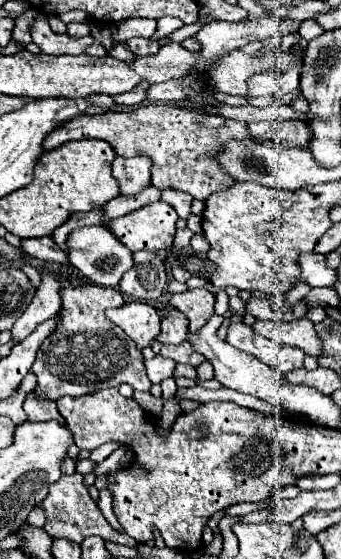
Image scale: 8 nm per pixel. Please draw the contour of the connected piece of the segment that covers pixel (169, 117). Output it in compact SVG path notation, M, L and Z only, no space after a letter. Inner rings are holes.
M148 104L148 106L138 106L134 110L108 110L102 114L80 114L64 124L60 124L56 130L52 130L46 140L44 140L44 150L54 150L66 142L72 140L82 140L82 138L98 138L104 140L112 146L112 150L118 156L130 158L130 156L148 156L152 158L152 184L158 190L166 190L166 188L174 188L174 190L182 190L192 194L196 200L206 200L210 194L220 192L230 188L232 184L236 184L236 180L222 170L222 166L218 164L216 156L224 150L228 140L252 140L252 142L260 142L256 140L250 132L248 126L236 120L226 120L222 116L208 116L208 114L200 114L192 108L180 108L180 106L156 106L156 104Z

